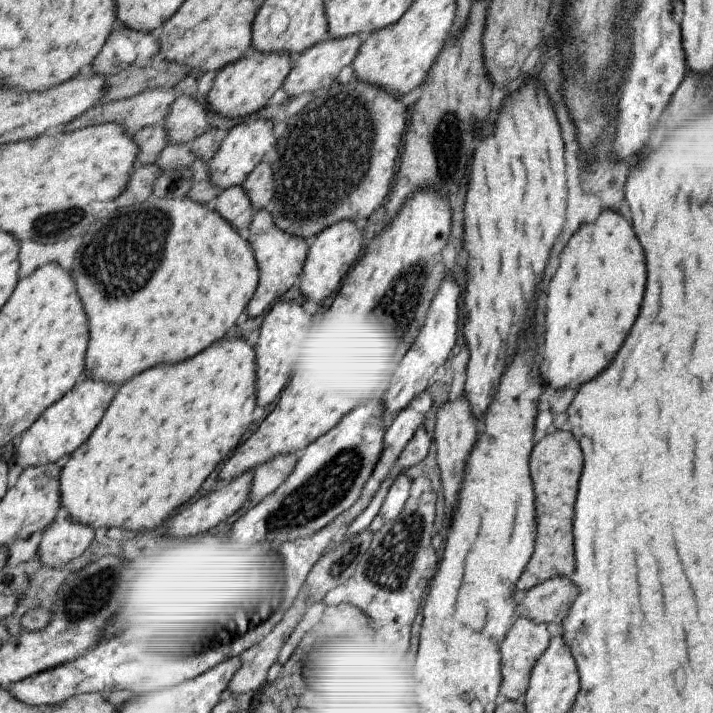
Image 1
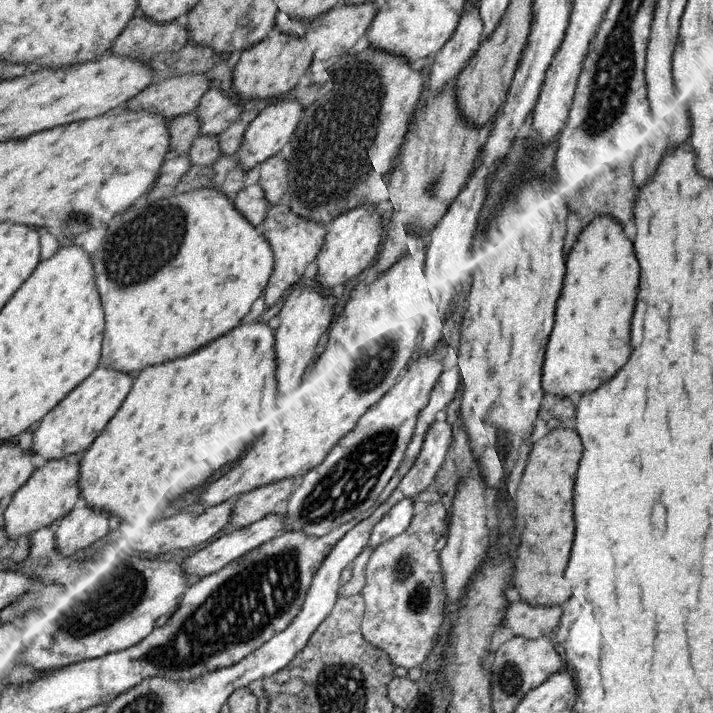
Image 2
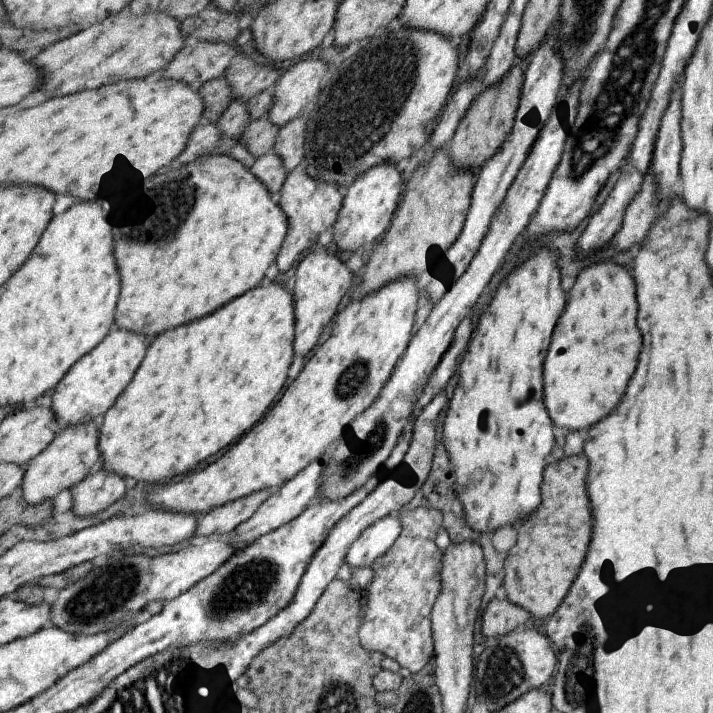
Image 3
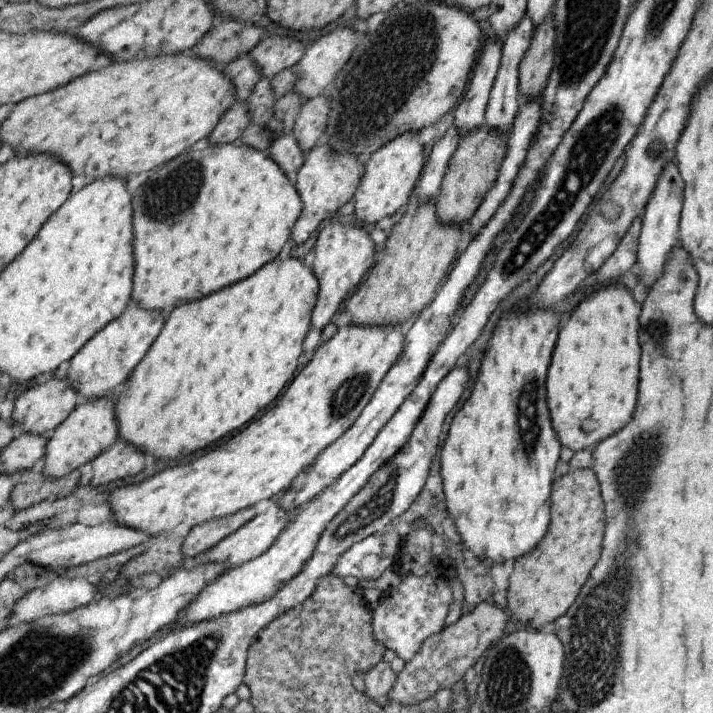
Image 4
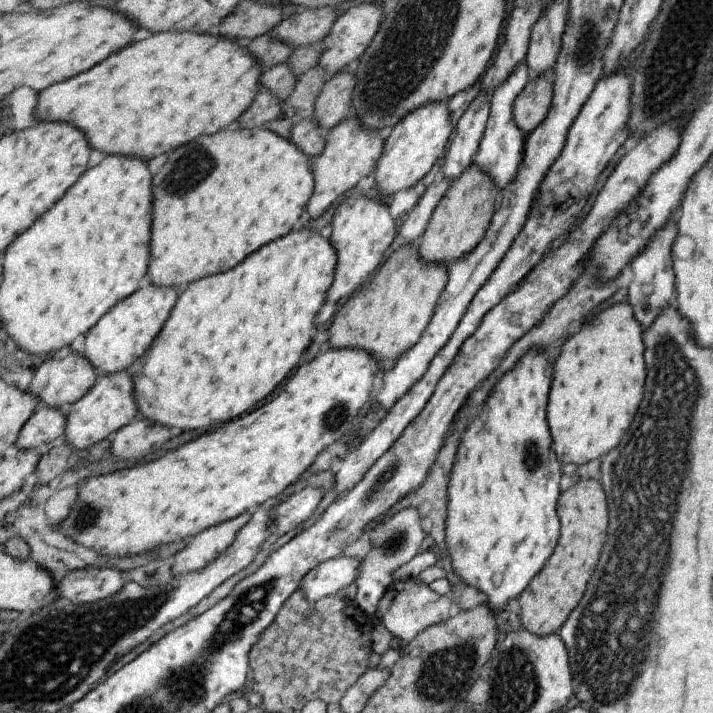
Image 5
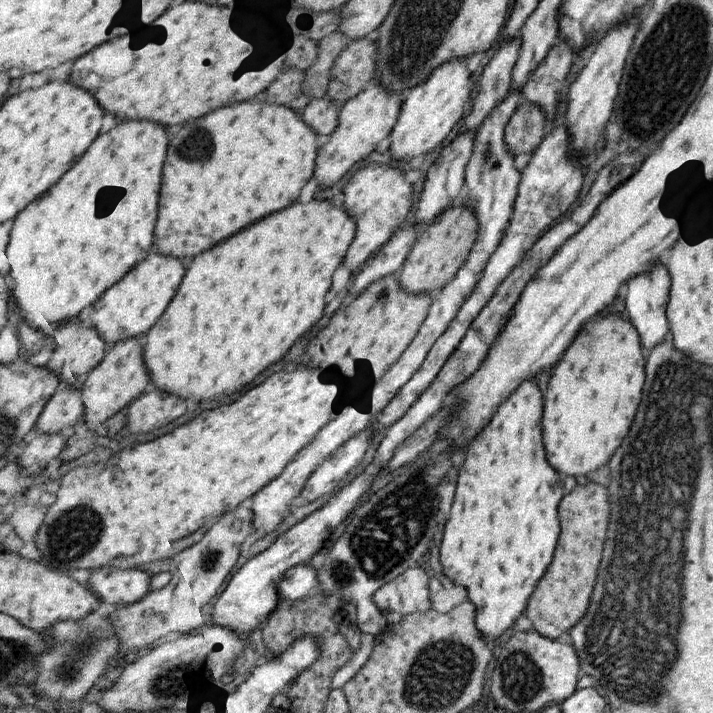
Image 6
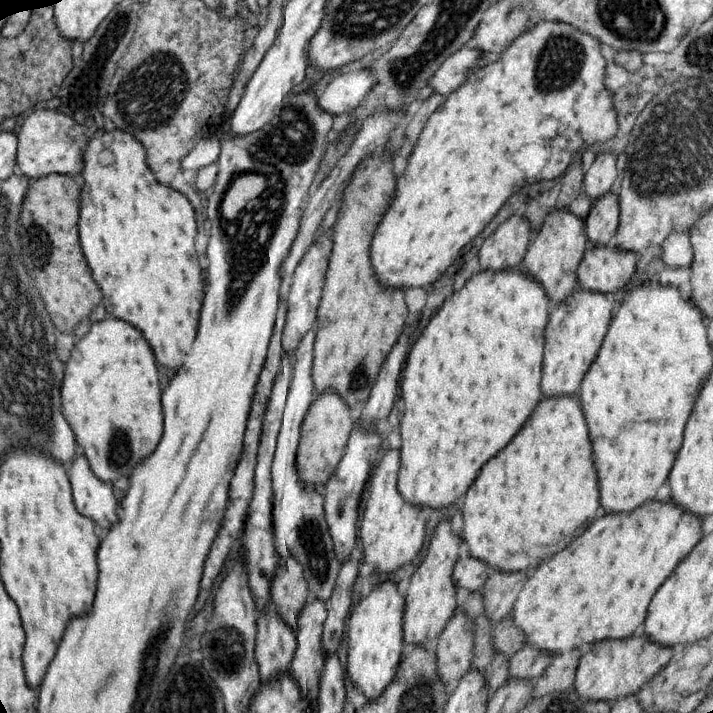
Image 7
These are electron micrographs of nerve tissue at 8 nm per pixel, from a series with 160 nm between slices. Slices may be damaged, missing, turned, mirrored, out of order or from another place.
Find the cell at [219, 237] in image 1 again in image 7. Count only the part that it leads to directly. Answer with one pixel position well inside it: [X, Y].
[525, 503]

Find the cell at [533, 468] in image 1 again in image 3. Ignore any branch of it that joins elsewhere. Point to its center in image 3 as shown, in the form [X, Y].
[550, 544]

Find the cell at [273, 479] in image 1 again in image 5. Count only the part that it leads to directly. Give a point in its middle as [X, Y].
[215, 540]

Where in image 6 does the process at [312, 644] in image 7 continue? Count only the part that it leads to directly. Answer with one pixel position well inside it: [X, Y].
[539, 30]

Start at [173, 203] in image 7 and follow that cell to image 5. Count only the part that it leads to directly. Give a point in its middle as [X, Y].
[502, 522]

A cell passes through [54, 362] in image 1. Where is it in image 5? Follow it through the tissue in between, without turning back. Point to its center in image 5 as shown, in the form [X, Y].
[93, 250]

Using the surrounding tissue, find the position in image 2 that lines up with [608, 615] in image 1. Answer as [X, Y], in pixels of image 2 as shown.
[607, 603]

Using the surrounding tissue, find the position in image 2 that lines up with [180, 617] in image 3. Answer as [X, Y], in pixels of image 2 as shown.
[188, 623]

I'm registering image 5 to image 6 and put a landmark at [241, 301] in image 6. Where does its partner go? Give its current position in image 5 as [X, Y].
[244, 307]

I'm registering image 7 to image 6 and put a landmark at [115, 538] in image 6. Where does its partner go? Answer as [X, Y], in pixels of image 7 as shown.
[510, 91]

